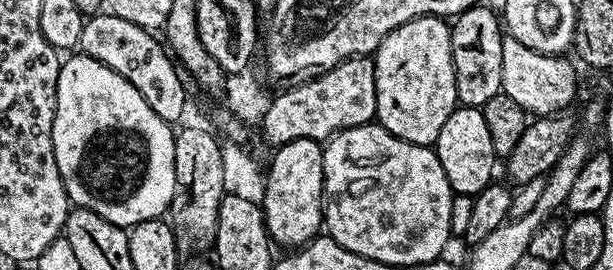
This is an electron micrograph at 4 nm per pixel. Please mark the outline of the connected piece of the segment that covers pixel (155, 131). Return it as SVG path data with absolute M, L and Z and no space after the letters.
M71 54L59 65L55 116L53 118L53 154L63 179L67 199L72 205L88 208L118 228L130 230L146 220L160 219L170 209L175 185L173 146L175 132L168 121L153 114L153 106L121 74L97 58Z

